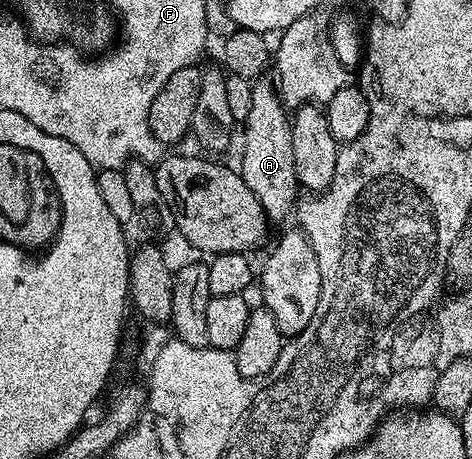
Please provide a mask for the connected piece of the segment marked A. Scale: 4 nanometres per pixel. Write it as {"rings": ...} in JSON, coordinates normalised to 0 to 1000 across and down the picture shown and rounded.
{"rings":[[[549,172],[534,183],[536,233],[519,266],[515,290],[515,344],[502,357],[502,375],[519,407],[536,420],[544,442],[553,442],[559,466],[591,481],[608,462],[623,458],[638,412],[629,373],[621,364],[621,303],[610,240],[591,211],[591,196],[566,172]]]}

